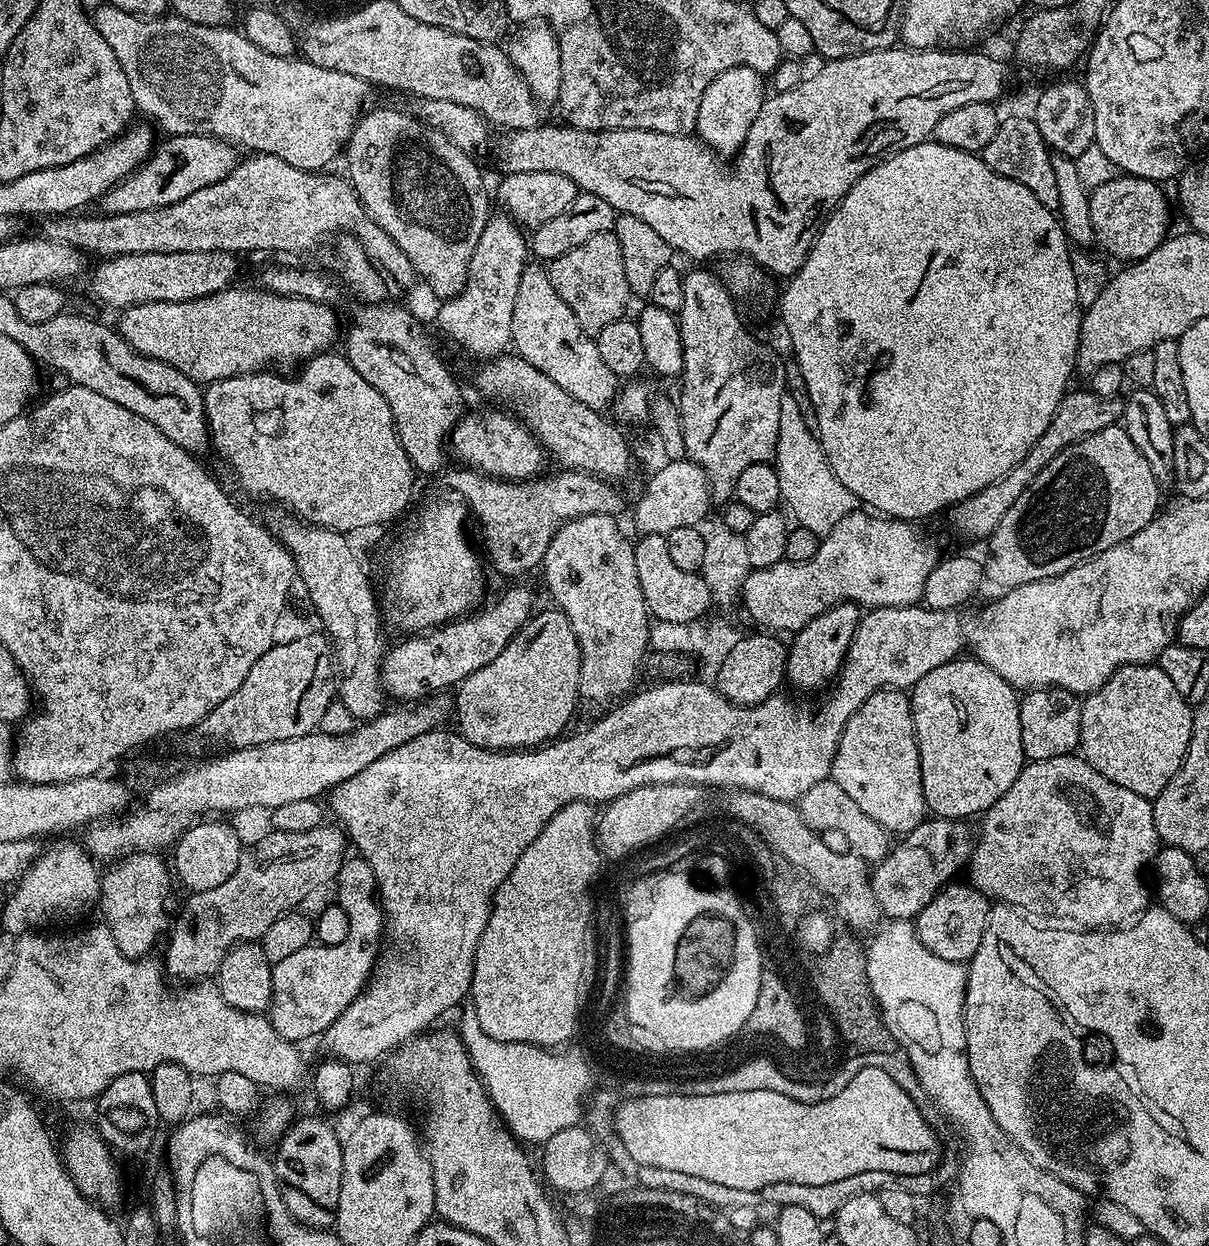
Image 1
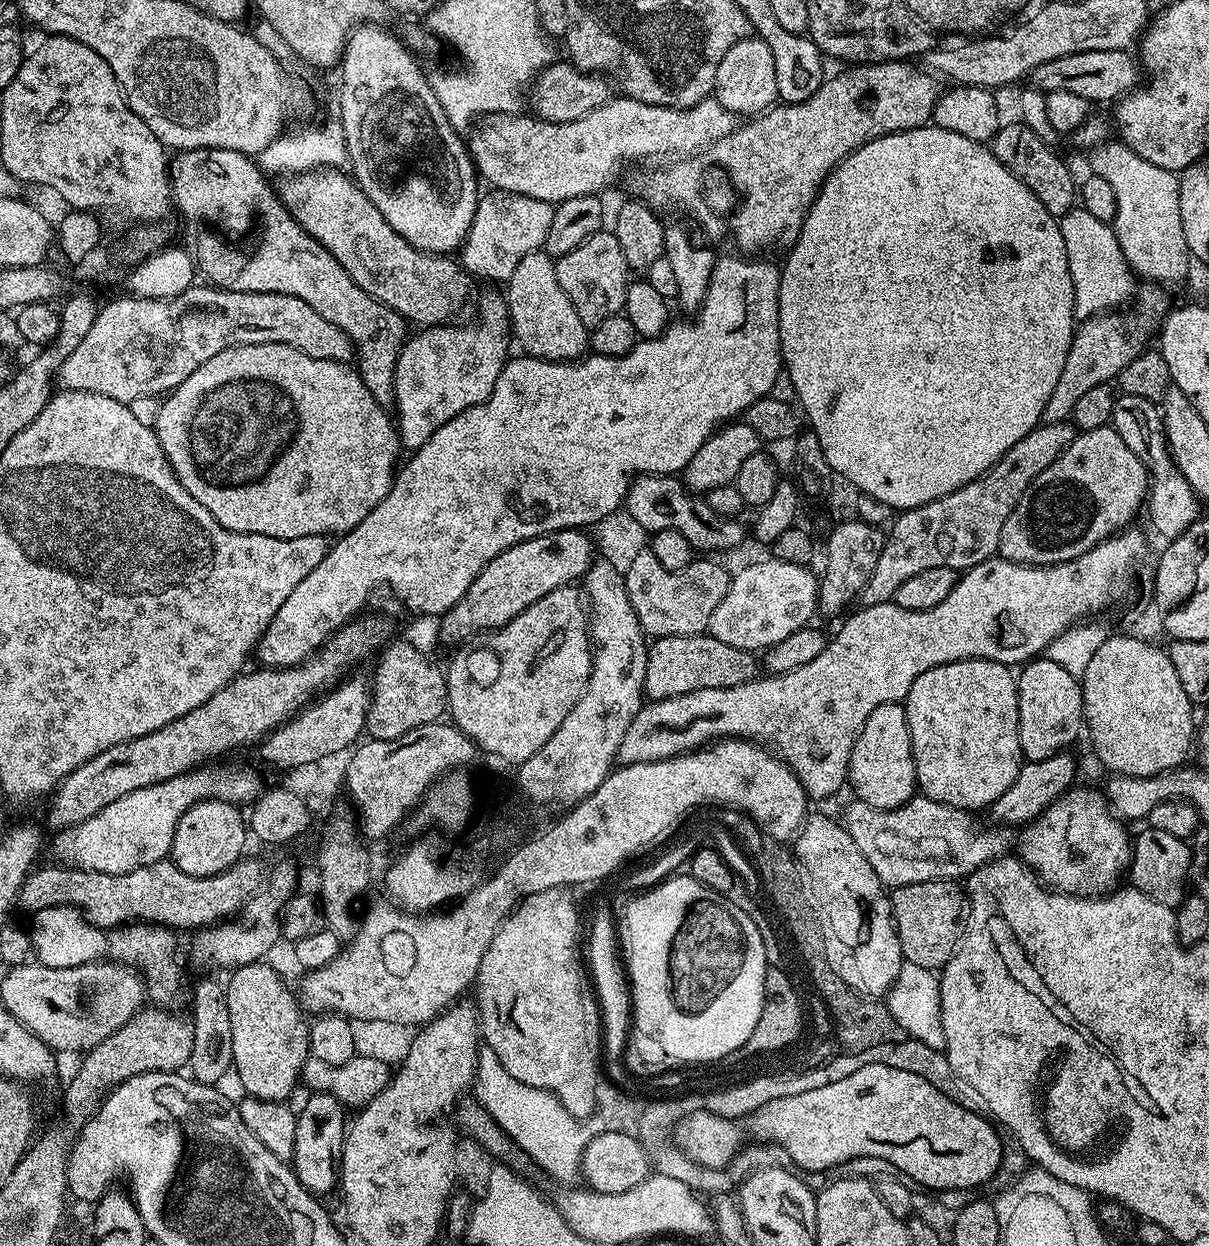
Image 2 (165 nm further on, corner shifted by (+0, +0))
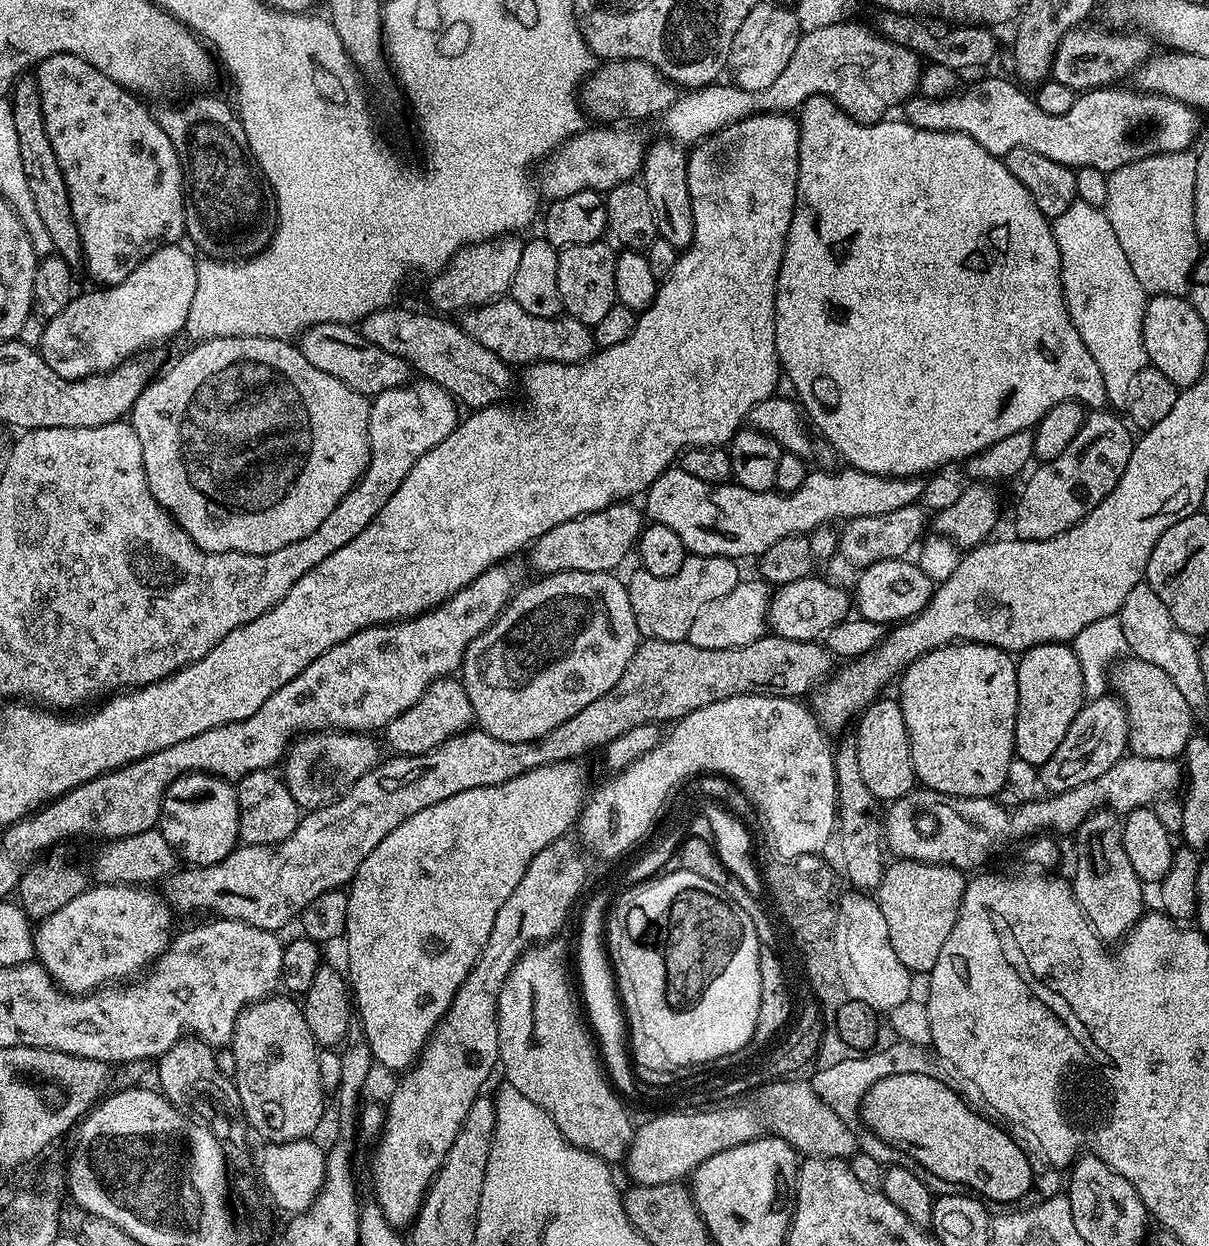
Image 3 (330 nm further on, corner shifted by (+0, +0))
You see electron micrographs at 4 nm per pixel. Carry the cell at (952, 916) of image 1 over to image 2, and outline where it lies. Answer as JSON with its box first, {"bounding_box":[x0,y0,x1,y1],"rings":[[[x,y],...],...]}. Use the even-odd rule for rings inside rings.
{"bounding_box":[892,880,968,970],"rings":[[[935,880],[893,888],[892,913],[905,961],[933,970],[943,969],[956,952],[968,923],[968,894],[955,880]]]}

